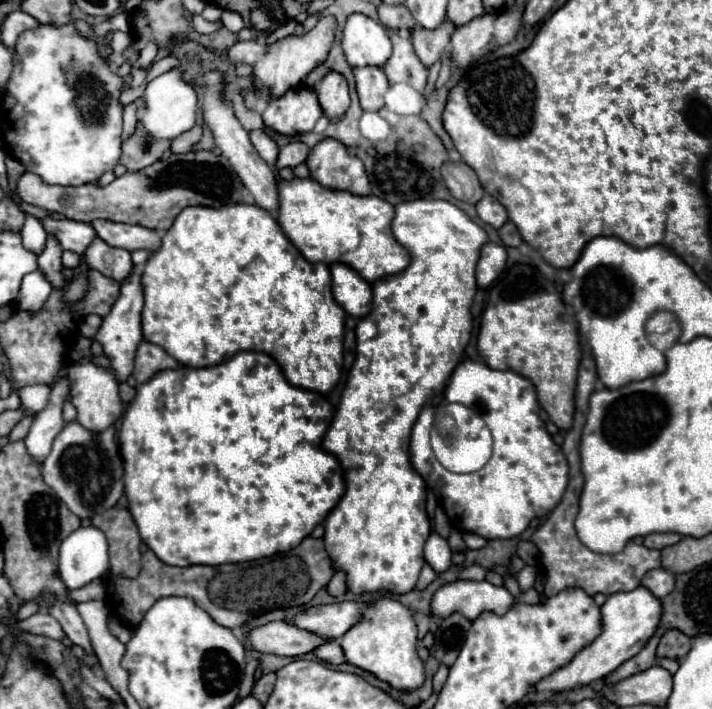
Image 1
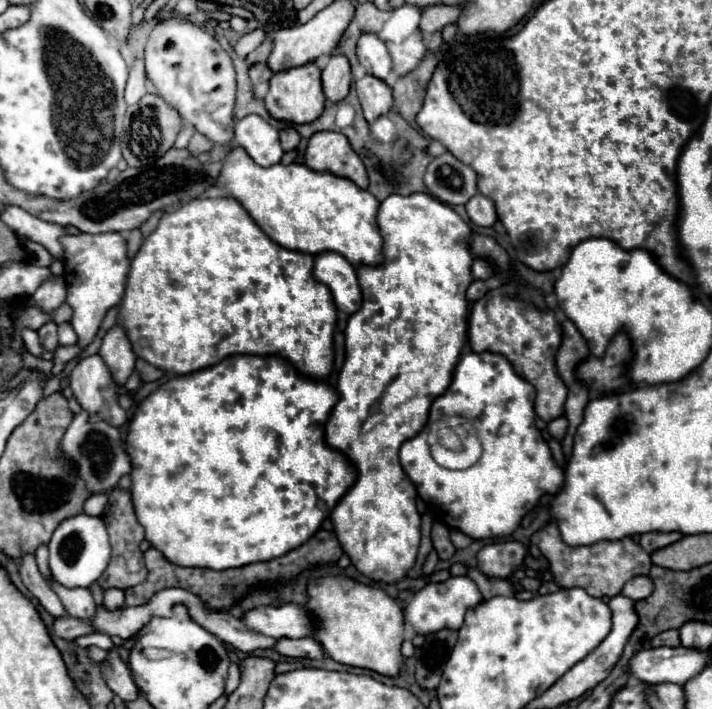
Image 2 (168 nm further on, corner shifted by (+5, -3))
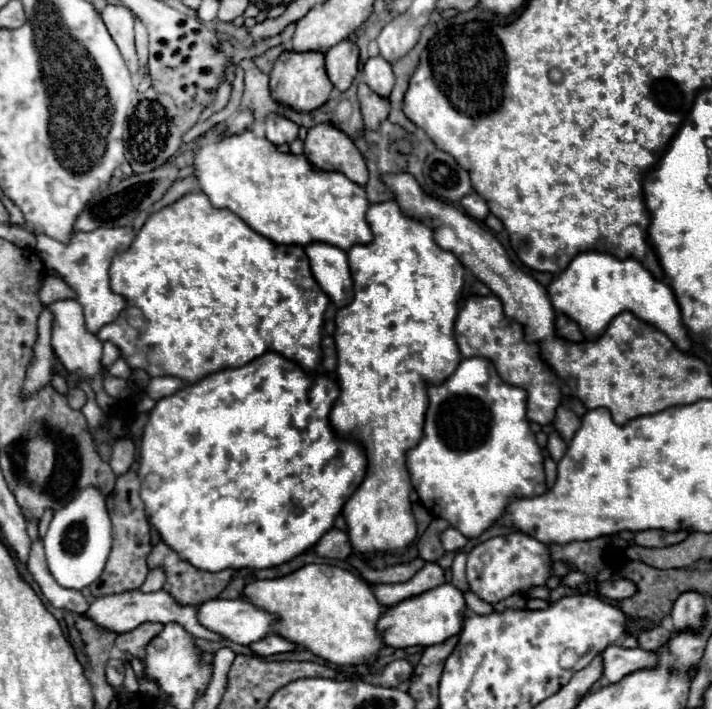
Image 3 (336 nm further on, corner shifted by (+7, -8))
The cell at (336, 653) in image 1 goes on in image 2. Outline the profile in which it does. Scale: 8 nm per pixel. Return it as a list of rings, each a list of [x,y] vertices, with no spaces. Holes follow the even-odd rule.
[[[301,637],[301,639],[277,639],[275,651],[287,657],[311,657],[311,659],[321,659],[323,649],[321,643],[313,637]]]

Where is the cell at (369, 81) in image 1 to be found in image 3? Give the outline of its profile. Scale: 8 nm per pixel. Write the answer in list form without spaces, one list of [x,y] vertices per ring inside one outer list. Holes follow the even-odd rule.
[[[359,84],[357,98],[361,104],[361,114],[363,114],[365,126],[371,130],[379,130],[381,122],[387,120],[387,116],[389,116],[389,110],[391,110],[389,100],[383,96],[377,96],[367,84]]]

